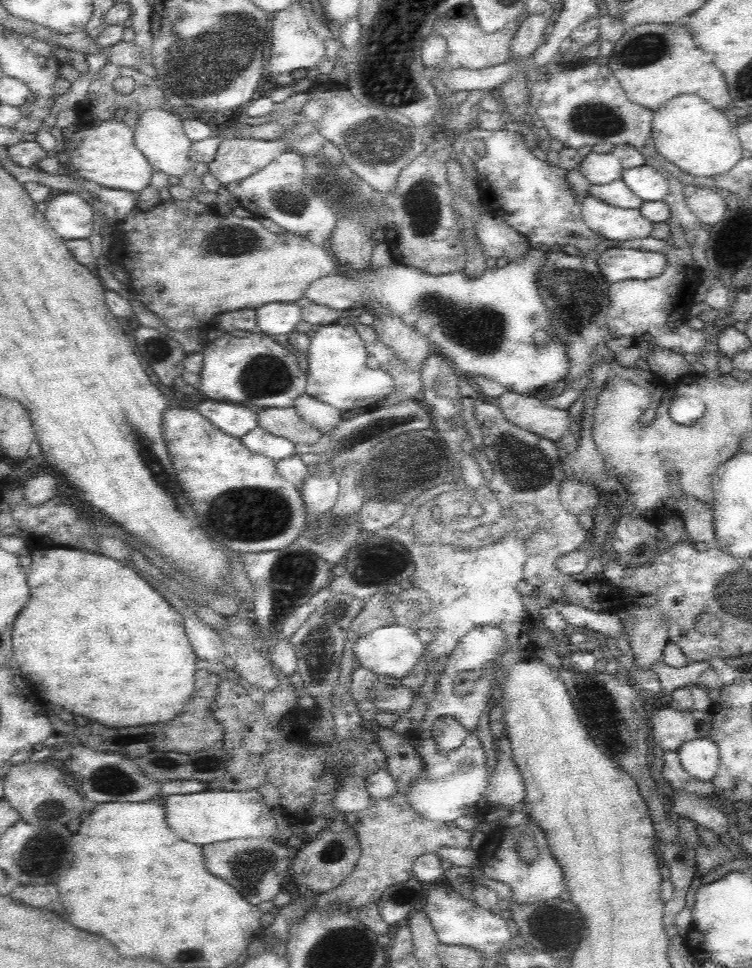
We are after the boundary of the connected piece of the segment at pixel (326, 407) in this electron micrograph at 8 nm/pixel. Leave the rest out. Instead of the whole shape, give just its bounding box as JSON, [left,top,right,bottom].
[293,392,346,434]

